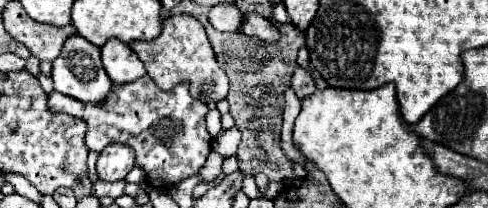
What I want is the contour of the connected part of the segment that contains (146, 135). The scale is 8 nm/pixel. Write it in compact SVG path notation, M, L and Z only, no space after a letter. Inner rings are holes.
M145 75L135 83L113 87L109 99L101 105L85 105L53 91L49 95L49 109L69 113L87 123L85 139L91 141L89 151L99 153L111 143L125 143L133 147L137 153L137 165L143 167L149 185L153 187L181 183L203 167L211 151L211 135L205 127L205 115L209 109L205 103L189 95L189 83L163 91Z

